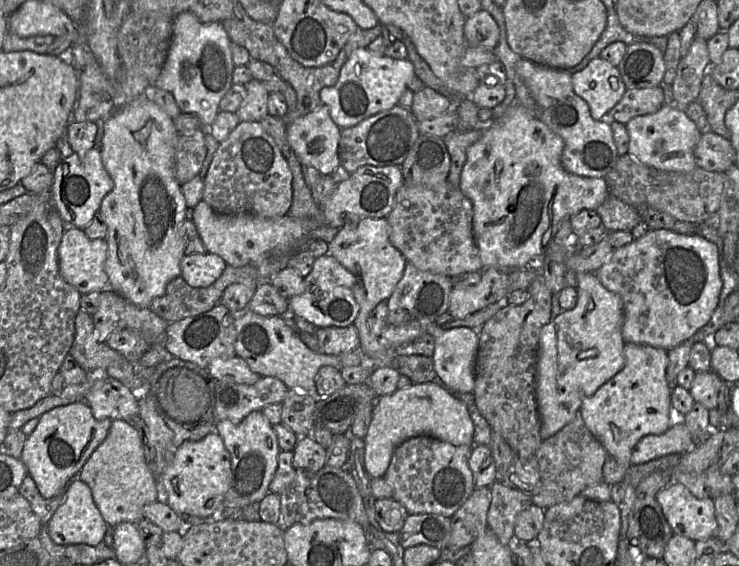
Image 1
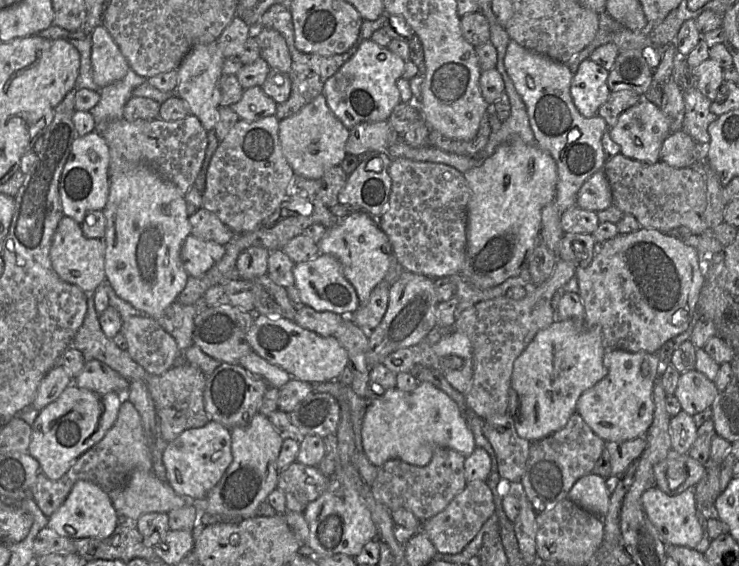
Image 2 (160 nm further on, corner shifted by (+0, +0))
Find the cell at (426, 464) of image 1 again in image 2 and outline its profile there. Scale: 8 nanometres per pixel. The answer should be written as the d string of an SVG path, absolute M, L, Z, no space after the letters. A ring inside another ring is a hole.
M438 447L434 450L429 464L412 465L400 459L387 460L378 467L377 477L371 485L375 498L391 511L406 509L419 520L427 520L441 512L451 500L467 486L465 476L466 457L451 448Z

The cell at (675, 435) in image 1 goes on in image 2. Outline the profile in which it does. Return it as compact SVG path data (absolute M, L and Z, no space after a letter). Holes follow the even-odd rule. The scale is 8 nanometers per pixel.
M645 436L625 441L606 442L605 451L609 454L611 475L626 474L630 466L641 457L646 444Z

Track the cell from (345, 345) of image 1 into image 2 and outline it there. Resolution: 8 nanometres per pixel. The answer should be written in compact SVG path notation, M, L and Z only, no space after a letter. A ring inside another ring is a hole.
M304 305L296 311L293 321L304 329L326 337L335 336L337 329L344 321L344 316L331 311L316 311Z

